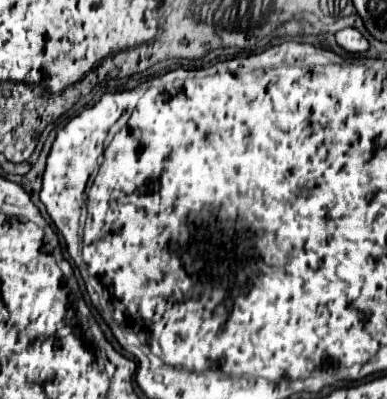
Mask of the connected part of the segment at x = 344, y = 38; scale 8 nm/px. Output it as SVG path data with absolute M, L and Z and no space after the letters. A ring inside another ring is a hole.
M346 27L336 33L336 41L342 49L350 53L364 53L368 49L368 39L354 27Z

